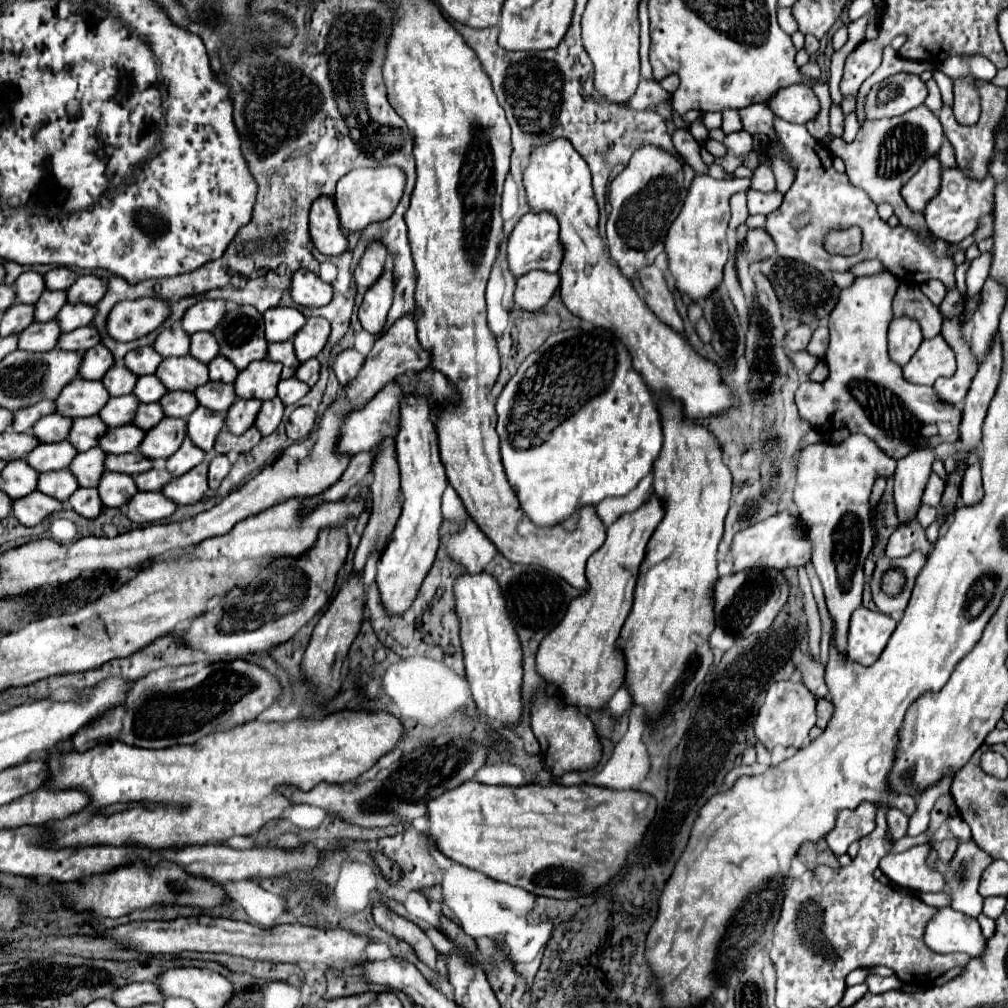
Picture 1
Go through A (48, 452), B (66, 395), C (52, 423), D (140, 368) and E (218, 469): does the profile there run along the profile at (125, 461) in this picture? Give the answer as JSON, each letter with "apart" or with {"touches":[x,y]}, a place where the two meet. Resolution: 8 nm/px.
{"A":"apart","B":"apart","C":"apart","D":"apart","E":"apart"}

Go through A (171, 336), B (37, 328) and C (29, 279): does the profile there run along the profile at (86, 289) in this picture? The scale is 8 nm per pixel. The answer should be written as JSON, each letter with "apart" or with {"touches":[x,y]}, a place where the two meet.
{"A":"apart","B":"apart","C":"apart"}

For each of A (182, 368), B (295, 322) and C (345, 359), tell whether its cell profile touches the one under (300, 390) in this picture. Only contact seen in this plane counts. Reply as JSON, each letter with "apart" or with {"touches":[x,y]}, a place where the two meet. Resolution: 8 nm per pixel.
{"A":"apart","B":"apart","C":"apart"}

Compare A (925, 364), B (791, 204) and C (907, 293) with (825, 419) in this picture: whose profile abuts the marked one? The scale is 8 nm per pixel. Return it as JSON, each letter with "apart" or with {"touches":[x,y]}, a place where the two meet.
{"A":{"touches":[913,383]},"B":{"touches":[892,275]},"C":{"touches":[892,300]}}

